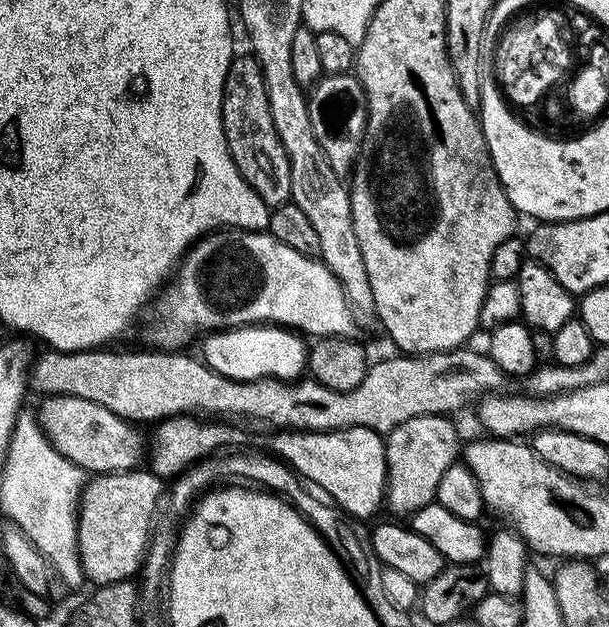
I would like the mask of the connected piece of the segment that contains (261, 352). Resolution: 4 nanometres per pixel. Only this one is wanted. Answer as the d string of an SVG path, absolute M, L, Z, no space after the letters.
M236 326L232 330L220 330L205 335L200 357L217 374L223 374L237 382L251 382L257 378L281 378L298 380L307 369L307 343L301 333L281 326Z

